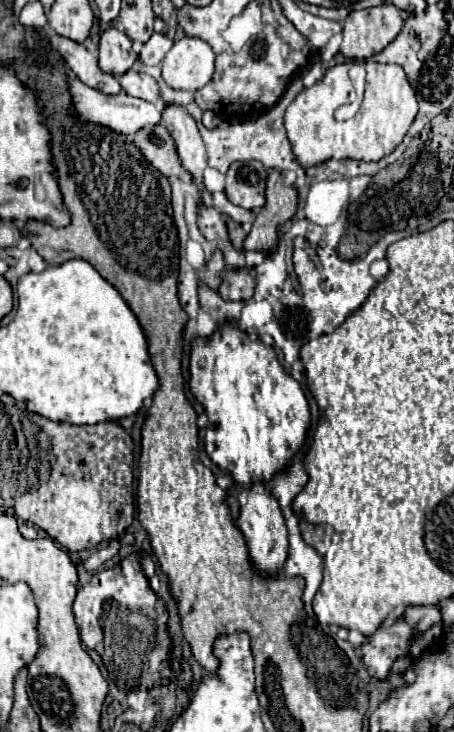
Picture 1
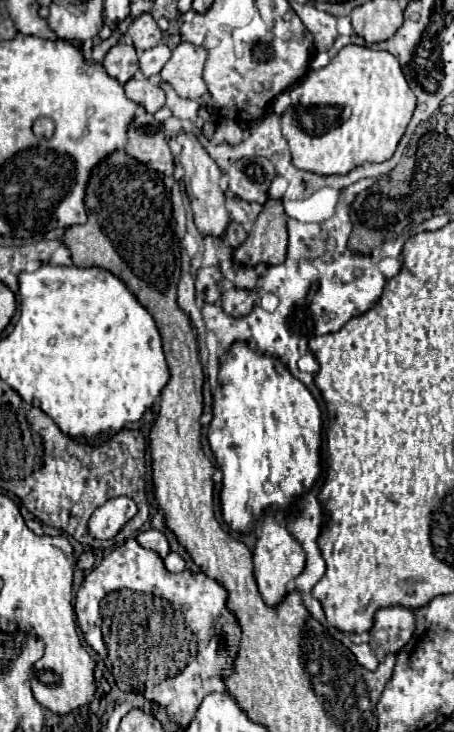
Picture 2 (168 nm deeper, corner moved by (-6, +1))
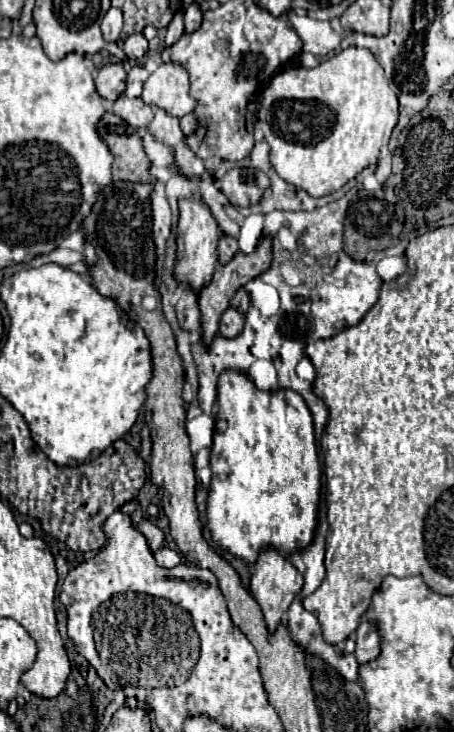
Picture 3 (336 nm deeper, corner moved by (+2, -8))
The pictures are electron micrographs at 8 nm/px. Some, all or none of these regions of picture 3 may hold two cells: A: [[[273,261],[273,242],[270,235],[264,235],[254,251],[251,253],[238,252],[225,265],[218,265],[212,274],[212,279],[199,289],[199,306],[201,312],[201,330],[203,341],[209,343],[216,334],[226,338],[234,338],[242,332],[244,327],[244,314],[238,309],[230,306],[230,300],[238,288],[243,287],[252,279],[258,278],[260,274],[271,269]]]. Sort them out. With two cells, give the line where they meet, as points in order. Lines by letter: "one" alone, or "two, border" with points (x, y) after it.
A: two, border (229, 305), (221, 313), (218, 320), (218, 333)

